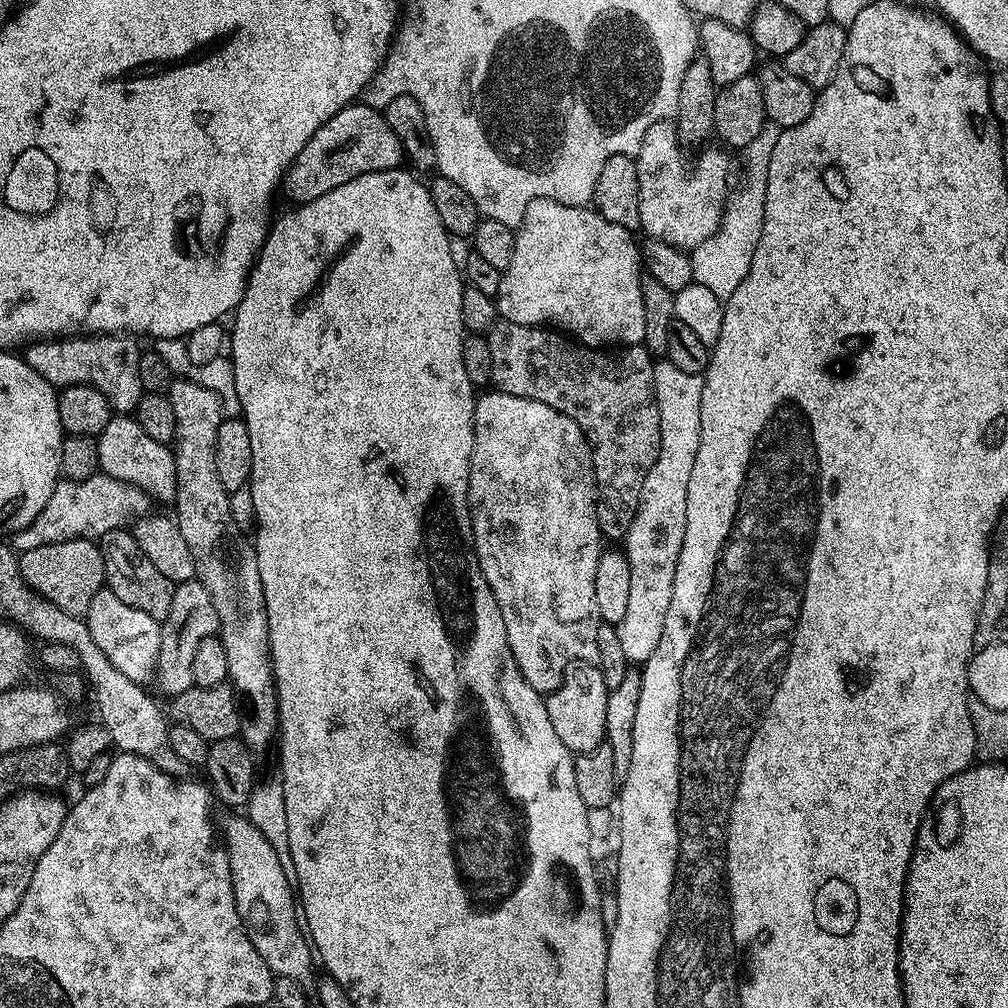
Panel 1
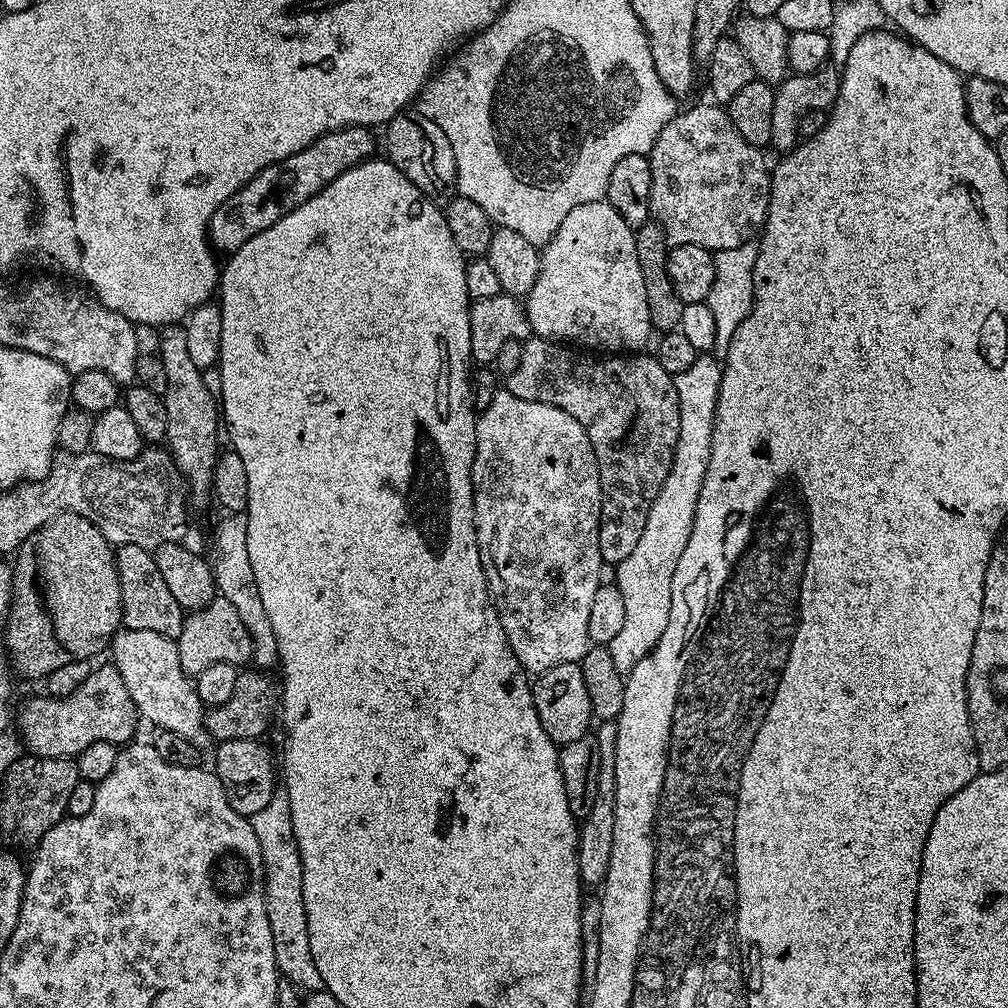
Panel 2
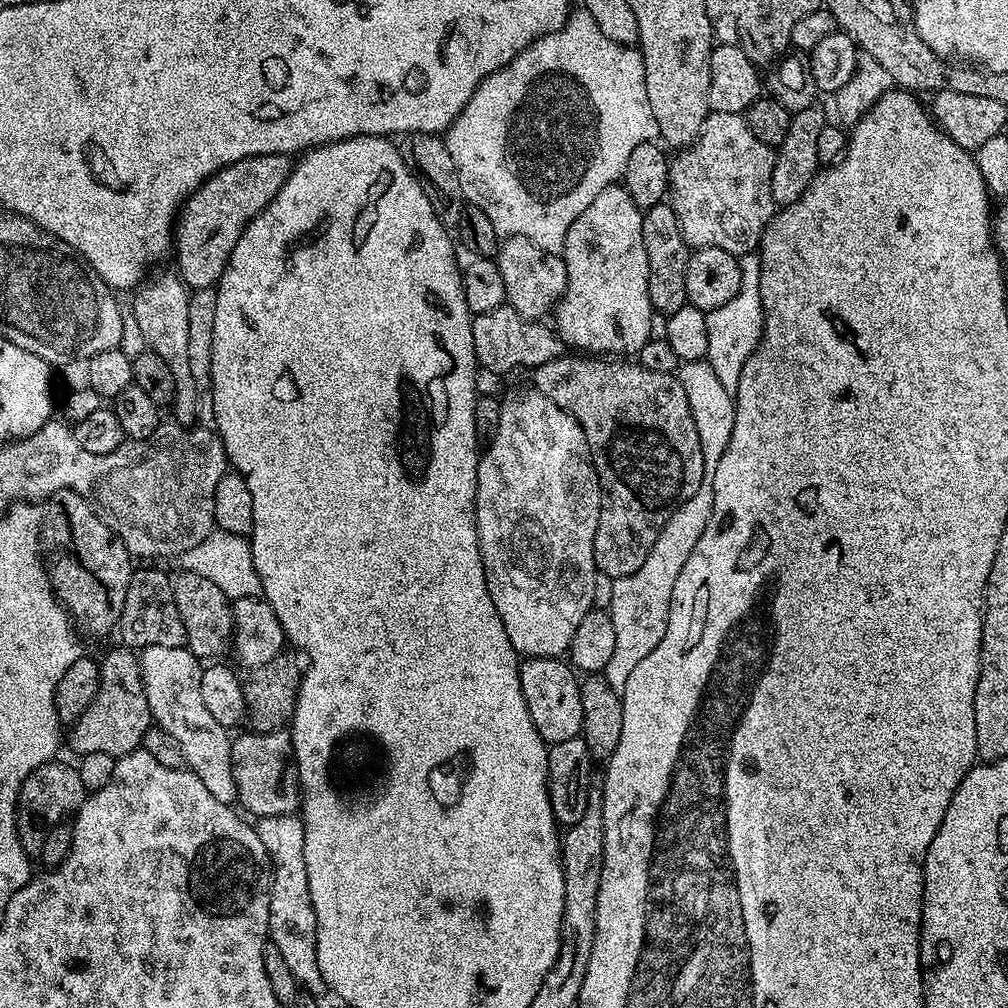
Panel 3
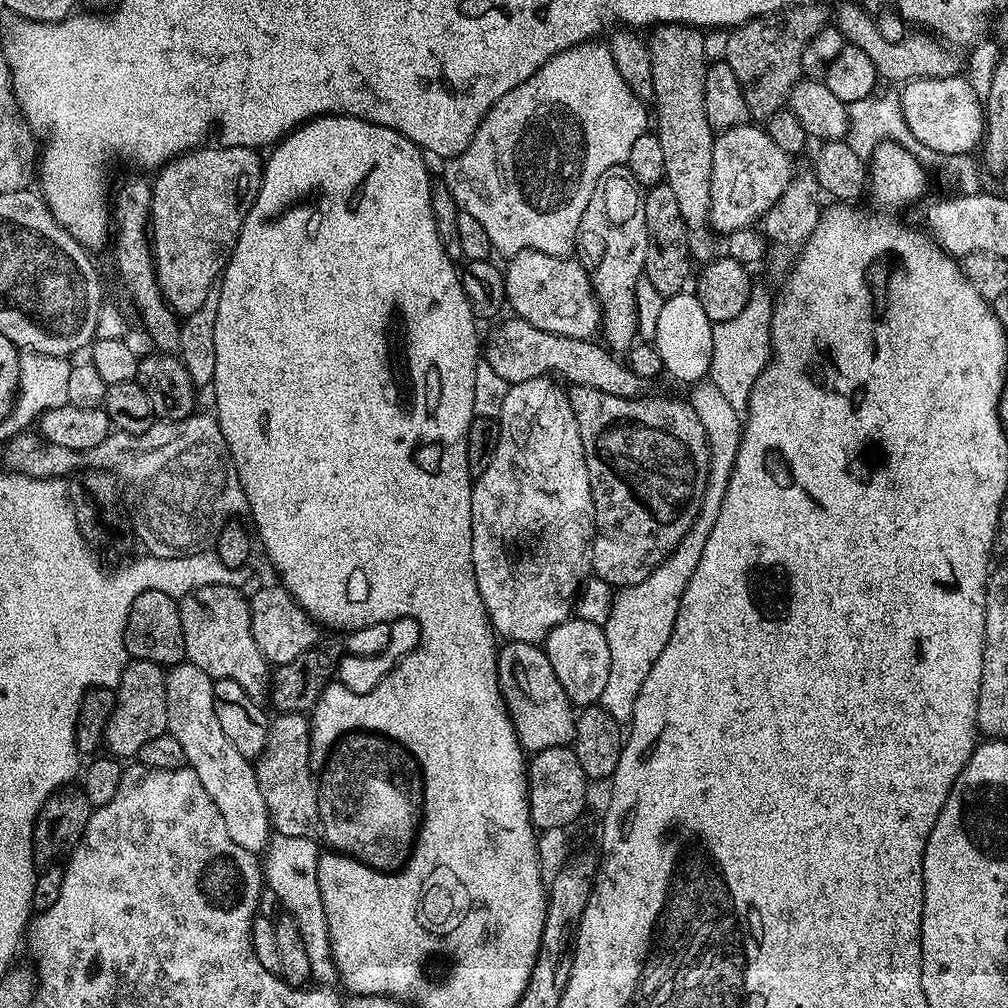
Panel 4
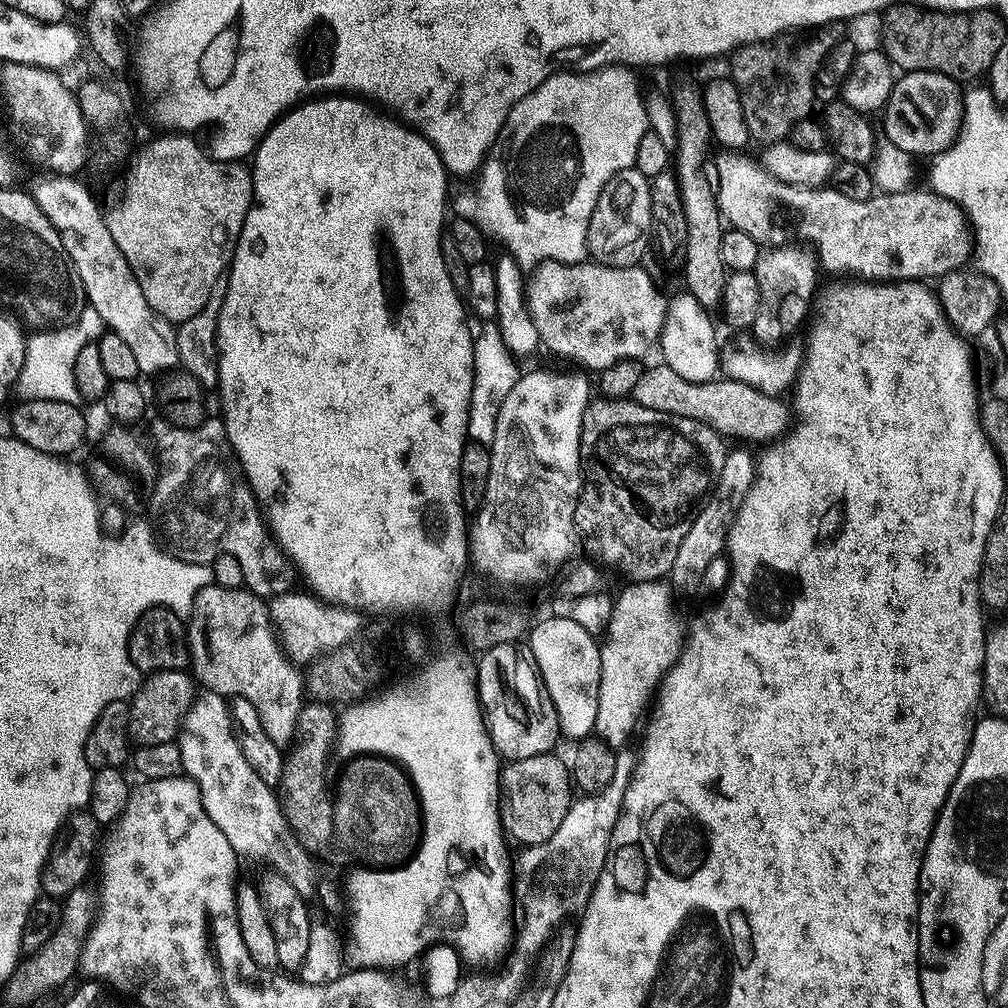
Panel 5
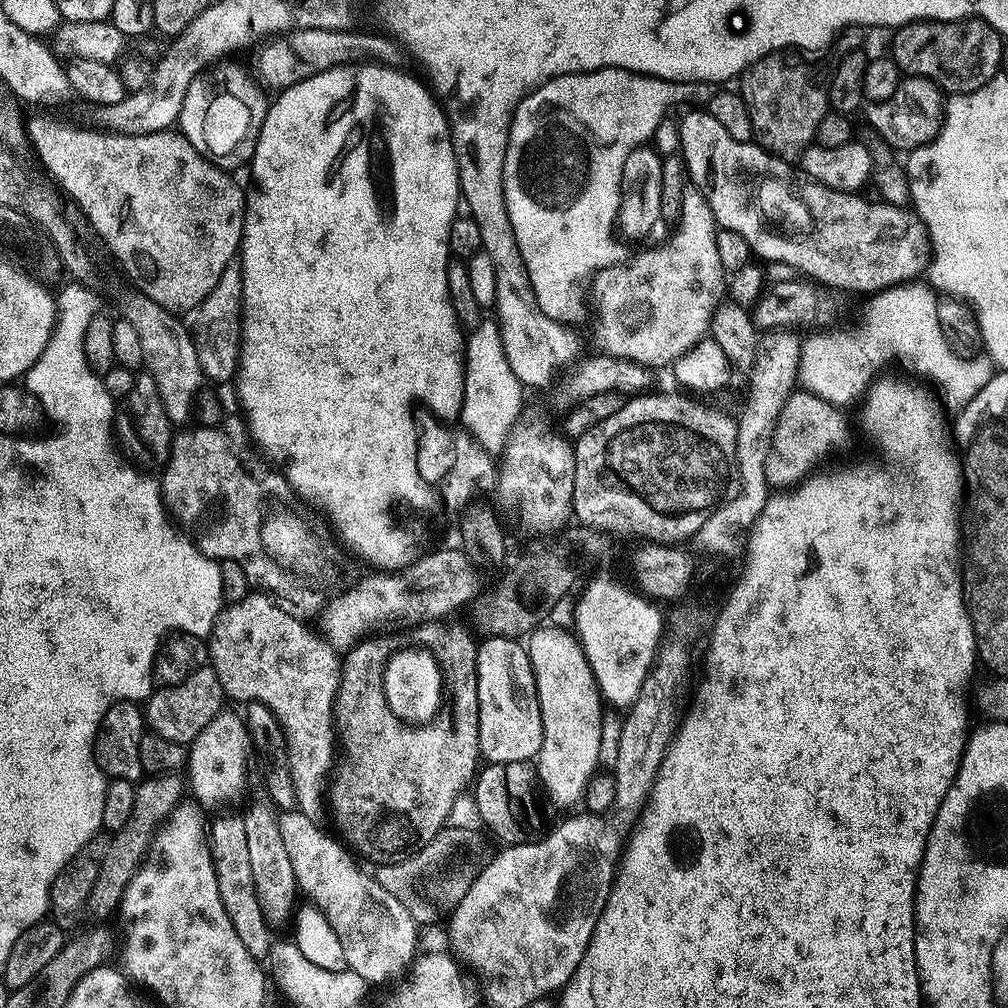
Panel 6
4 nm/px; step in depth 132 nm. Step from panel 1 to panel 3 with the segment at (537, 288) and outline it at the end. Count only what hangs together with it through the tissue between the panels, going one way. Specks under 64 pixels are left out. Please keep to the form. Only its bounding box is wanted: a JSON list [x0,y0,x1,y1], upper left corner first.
[554,183,654,358]

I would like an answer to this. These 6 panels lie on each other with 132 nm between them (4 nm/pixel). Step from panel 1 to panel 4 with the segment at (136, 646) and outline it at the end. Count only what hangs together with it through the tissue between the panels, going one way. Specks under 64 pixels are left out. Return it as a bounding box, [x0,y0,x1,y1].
[167,662,273,853]

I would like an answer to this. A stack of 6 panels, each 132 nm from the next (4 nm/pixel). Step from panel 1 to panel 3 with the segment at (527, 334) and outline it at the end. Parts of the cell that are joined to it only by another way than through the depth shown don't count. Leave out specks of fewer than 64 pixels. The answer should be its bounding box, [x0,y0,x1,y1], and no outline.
[531,354,704,581]

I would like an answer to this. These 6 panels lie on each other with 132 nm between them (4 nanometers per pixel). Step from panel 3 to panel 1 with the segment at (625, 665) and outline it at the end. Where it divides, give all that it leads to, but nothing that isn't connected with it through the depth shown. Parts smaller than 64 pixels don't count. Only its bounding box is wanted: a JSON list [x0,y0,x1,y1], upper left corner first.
[615,358,703,666]

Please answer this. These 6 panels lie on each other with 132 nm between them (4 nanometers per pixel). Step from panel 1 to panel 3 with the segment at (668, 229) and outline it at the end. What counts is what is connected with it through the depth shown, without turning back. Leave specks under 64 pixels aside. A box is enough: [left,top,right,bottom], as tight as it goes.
[667,111,778,254]

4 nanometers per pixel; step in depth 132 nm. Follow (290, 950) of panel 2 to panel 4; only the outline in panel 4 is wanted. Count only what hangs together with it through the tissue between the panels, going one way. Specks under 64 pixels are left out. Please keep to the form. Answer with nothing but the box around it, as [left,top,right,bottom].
[262,835,337,986]

